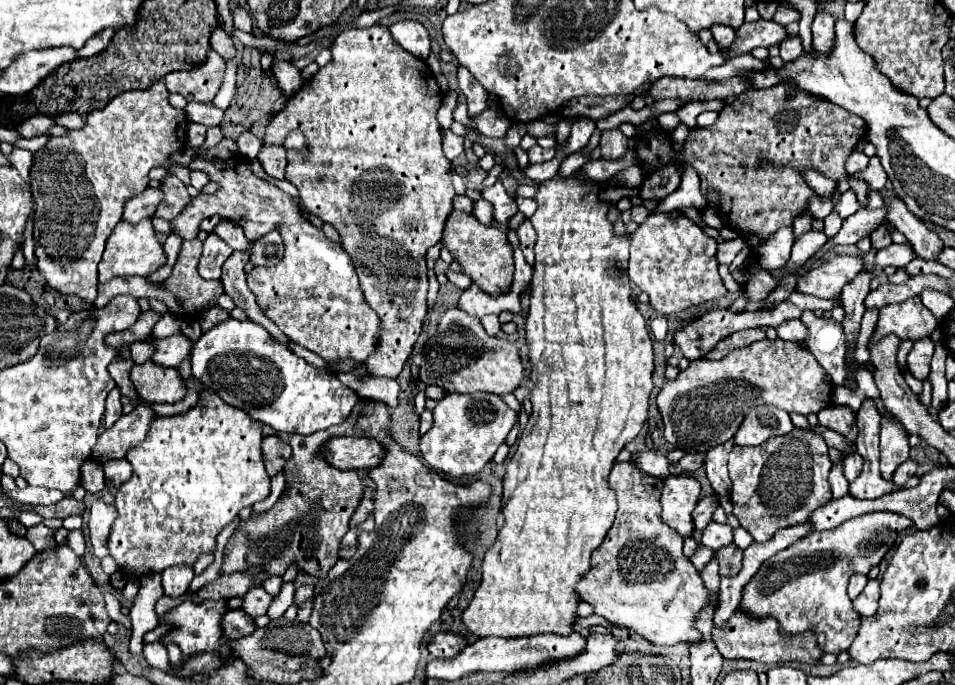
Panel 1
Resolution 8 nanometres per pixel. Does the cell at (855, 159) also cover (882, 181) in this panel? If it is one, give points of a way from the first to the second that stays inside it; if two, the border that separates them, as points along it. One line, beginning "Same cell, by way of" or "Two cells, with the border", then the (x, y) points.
Two cells, with the border (853, 175), (858, 172), (862, 172), (862, 170), (865, 170), (868, 167), (868, 164), (870, 164), (870, 158)

